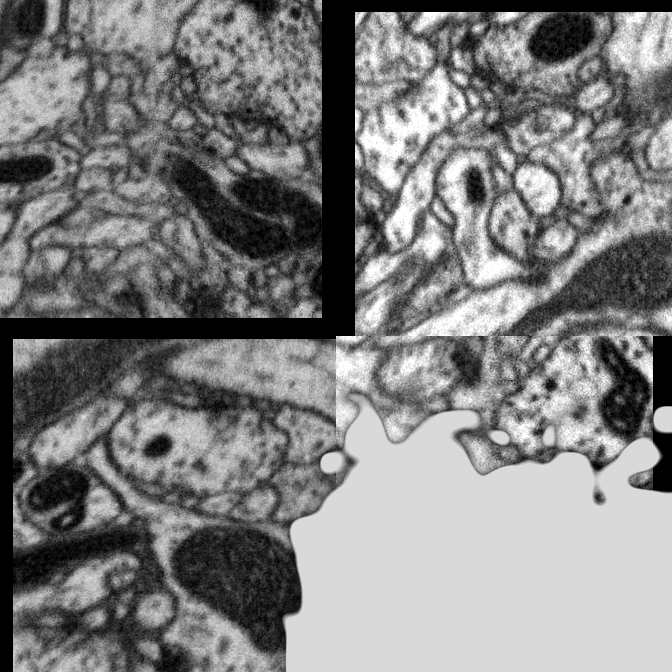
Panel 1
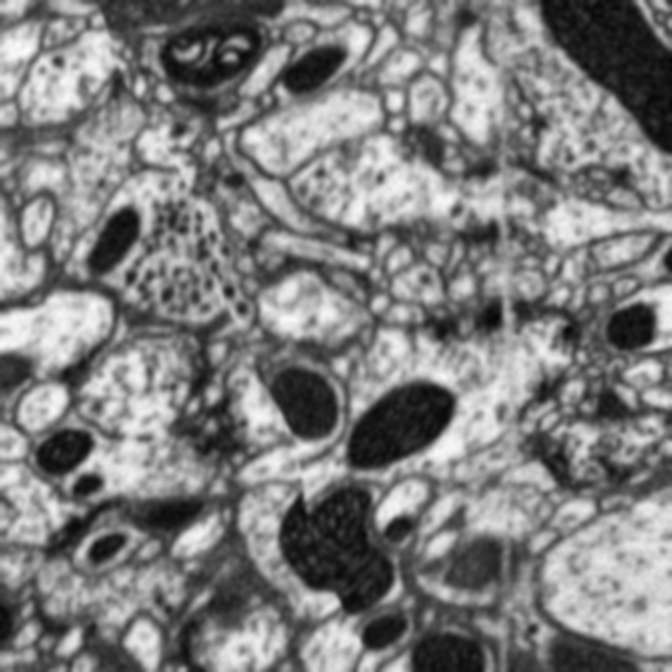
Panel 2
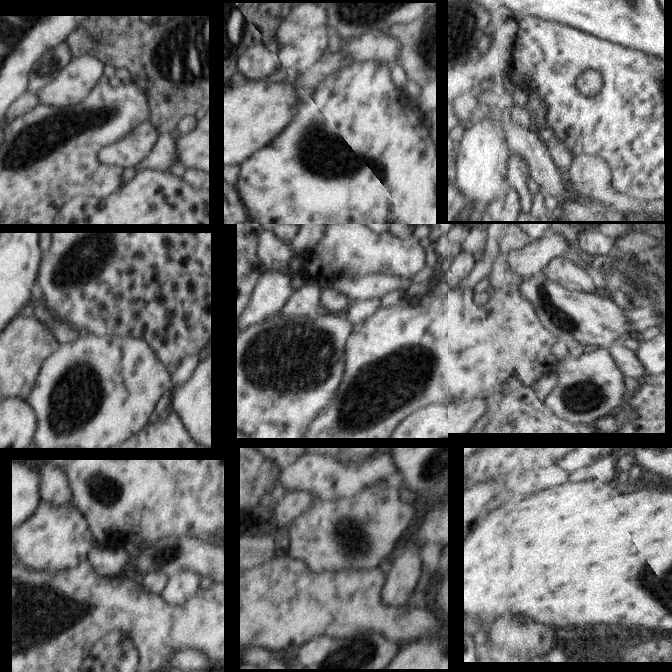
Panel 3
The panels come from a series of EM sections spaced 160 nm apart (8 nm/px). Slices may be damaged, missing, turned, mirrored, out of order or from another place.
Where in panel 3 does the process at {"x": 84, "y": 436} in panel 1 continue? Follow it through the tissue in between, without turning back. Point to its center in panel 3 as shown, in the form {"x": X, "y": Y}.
{"x": 9, "y": 428}

